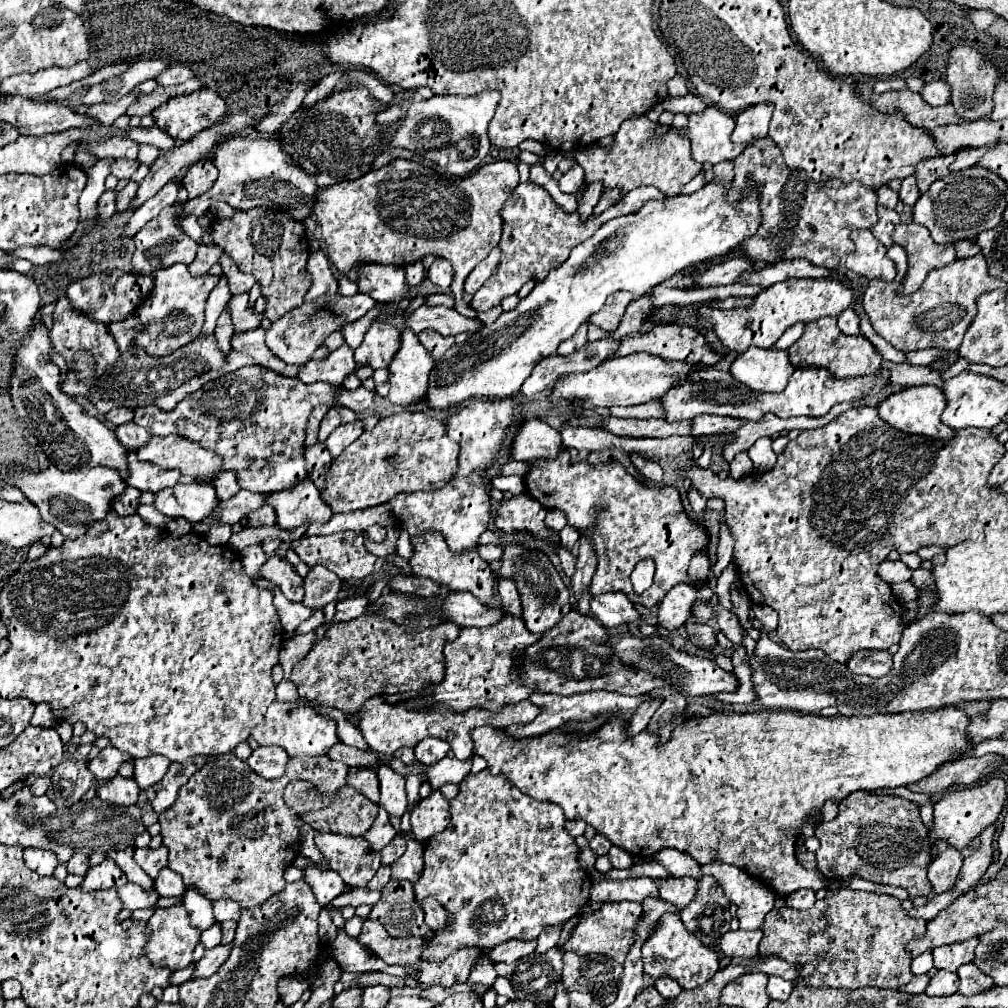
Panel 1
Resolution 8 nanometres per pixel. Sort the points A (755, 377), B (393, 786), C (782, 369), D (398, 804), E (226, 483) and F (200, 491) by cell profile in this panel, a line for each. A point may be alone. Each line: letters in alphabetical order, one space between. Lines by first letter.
A C
B D
E
F

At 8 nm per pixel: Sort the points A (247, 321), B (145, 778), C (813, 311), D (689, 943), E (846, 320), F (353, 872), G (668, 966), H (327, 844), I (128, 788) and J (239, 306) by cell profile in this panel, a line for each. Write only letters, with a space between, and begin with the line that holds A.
A J
B
C
D G
E
F H
I

